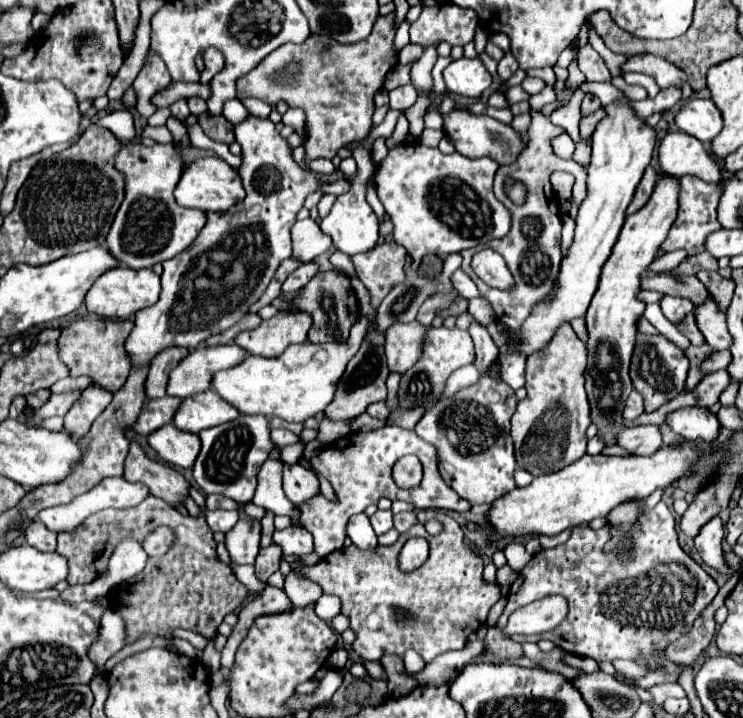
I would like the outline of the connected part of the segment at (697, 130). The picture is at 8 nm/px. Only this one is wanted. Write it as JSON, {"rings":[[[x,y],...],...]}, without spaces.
{"rings":[[[688,99],[676,115],[676,125],[702,143],[710,143],[724,127],[722,115],[710,99]]]}

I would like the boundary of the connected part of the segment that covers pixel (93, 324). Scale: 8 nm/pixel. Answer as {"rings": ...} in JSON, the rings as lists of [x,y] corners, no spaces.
{"rings":[[[95,317],[78,319],[64,327],[58,337],[58,355],[60,361],[68,367],[70,377],[86,375],[102,389],[114,393],[118,391],[126,377],[130,375],[130,363],[124,351],[124,341],[130,335],[134,323],[132,321]]]}

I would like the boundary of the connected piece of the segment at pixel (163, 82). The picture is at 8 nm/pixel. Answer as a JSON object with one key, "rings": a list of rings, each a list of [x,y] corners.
{"rings":[[[154,53],[148,55],[146,59],[148,63],[142,67],[140,75],[136,77],[136,81],[132,83],[134,91],[136,91],[136,109],[142,117],[150,117],[156,107],[150,103],[150,97],[162,89],[166,89],[172,79],[170,79],[170,73],[166,69],[166,65],[162,65],[162,59]]]}

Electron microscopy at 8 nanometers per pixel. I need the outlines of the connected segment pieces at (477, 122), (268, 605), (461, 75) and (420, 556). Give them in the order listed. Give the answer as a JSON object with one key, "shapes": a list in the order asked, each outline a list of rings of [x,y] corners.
{"shapes":[[[[450,111],[448,115],[444,115],[444,133],[448,135],[450,143],[456,147],[458,153],[462,153],[464,157],[470,159],[478,159],[478,157],[490,157],[494,161],[498,161],[500,165],[510,165],[518,159],[518,155],[526,149],[526,141],[522,141],[522,137],[506,123],[500,123],[492,117],[484,115],[472,115],[468,111]]],[[[268,585],[268,589],[262,595],[254,597],[252,601],[248,601],[242,607],[242,611],[238,613],[238,625],[232,629],[232,633],[228,637],[228,643],[222,649],[222,667],[232,667],[234,653],[236,653],[238,645],[246,639],[246,635],[248,635],[252,623],[254,623],[254,617],[258,619],[262,615],[289,612],[292,608],[293,604],[285,591],[283,589],[276,589],[276,587],[270,587],[270,585]]],[[[456,59],[444,69],[444,81],[448,91],[462,97],[480,97],[490,85],[492,75],[486,71],[484,63],[476,59]]],[[[412,537],[406,541],[406,545],[400,551],[400,569],[412,571],[418,565],[422,565],[428,557],[428,543],[420,537]]]]}

